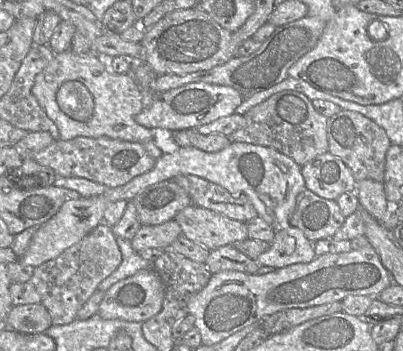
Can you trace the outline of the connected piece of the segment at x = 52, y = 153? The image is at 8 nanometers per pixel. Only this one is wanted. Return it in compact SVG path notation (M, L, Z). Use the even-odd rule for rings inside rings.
M108 137L56 140L43 150L23 155L28 155L38 164L51 168L57 176L85 178L109 188L124 185L150 171L155 165L155 159L149 156L144 144Z

